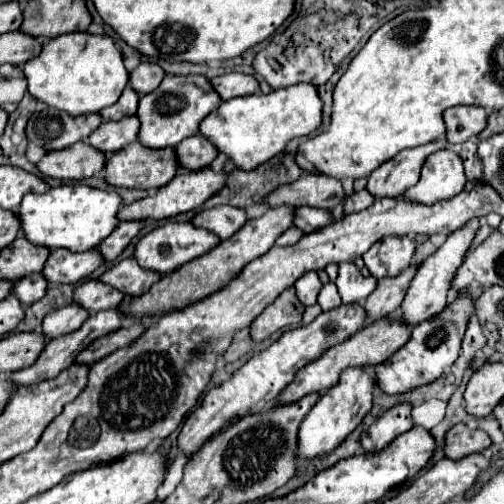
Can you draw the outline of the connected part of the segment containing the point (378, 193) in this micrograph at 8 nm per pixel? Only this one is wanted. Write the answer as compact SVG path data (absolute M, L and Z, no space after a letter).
M441 139L437 143L427 143L425 147L415 147L413 151L401 151L397 159L389 159L389 163L377 167L373 175L369 175L367 189L375 197L397 197L401 191L417 183L419 171L425 163L425 159L441 149L447 149L447 139Z

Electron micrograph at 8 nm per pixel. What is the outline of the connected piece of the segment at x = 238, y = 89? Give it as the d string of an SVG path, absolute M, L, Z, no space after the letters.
M227 73L227 75L215 77L215 79L211 79L211 85L223 101L229 101L233 97L253 95L253 93L259 91L259 85L257 85L255 77L243 75L243 73Z

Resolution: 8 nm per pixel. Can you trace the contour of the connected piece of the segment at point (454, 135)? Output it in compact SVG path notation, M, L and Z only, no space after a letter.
M453 107L445 111L447 139L449 143L465 143L467 139L479 135L487 125L487 113L483 107Z

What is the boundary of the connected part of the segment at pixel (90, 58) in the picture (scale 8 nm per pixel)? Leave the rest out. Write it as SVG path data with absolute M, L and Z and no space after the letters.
M67 33L45 41L41 53L25 63L23 73L29 83L29 93L37 101L69 115L97 113L103 107L113 105L129 81L115 41L107 35L91 33Z

